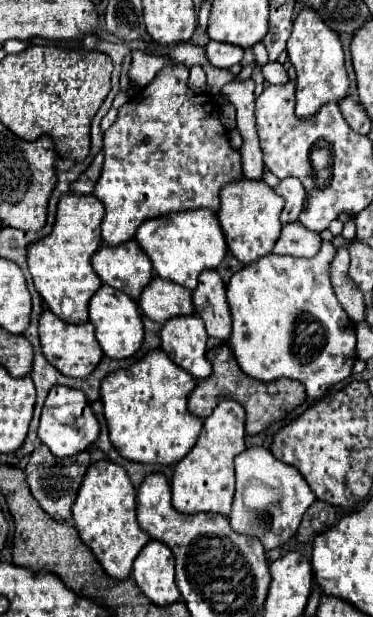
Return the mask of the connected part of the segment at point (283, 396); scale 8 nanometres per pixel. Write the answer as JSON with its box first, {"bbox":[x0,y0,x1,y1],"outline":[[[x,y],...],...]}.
{"bbox":[188,344,306,436],"outline":[[[228,344],[214,346],[212,350],[206,352],[206,358],[212,364],[212,374],[204,380],[198,380],[196,388],[188,396],[188,410],[192,414],[196,414],[198,418],[206,418],[220,400],[230,398],[230,400],[236,400],[244,406],[244,410],[246,410],[246,432],[250,436],[254,436],[254,434],[262,432],[264,428],[268,428],[272,422],[282,420],[290,410],[294,410],[296,406],[300,406],[304,402],[306,392],[304,392],[304,386],[298,380],[288,380],[288,378],[278,380],[278,388],[276,388],[276,382],[266,384],[266,382],[260,382],[260,380],[246,376],[240,370],[240,366],[236,364],[236,358],[234,358]]]}

